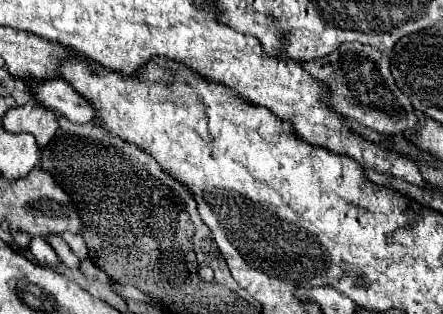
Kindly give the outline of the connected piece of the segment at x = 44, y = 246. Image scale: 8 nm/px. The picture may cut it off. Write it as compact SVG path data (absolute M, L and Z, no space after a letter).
M33 237L31 243L29 243L29 251L45 267L57 267L57 263L59 263L59 257L57 257L55 249L43 237Z

